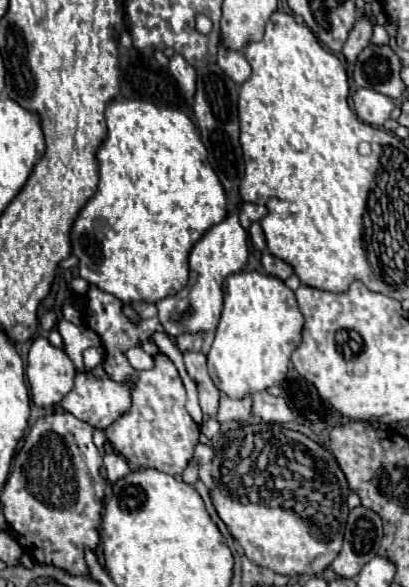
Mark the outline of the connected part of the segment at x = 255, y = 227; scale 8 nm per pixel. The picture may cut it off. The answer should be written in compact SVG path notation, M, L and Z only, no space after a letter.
M259 222L251 224L251 228L249 228L249 238L251 238L251 244L253 244L257 250L265 250L265 234L263 234Z

